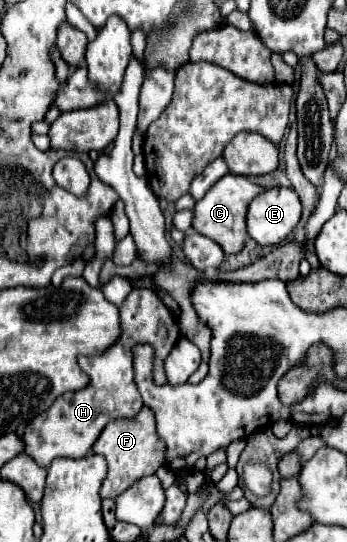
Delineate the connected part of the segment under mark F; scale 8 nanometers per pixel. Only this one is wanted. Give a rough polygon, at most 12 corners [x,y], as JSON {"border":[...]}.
{"border":[[153,410],[109,422],[93,452],[109,476],[101,498],[117,498],[165,464]]}

